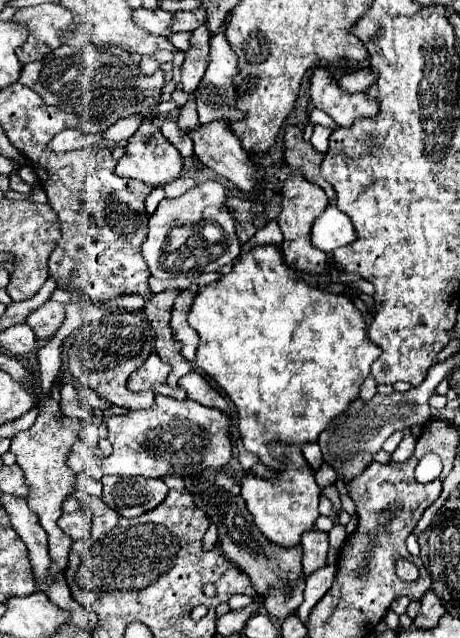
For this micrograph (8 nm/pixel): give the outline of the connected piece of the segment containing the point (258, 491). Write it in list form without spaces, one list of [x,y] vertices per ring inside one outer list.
[[[274,443],[272,455],[278,457],[280,461],[280,471],[278,477],[274,479],[262,479],[256,477],[252,471],[246,471],[242,477],[242,497],[246,501],[248,511],[254,517],[256,527],[276,545],[280,547],[292,547],[300,543],[302,533],[310,531],[320,517],[318,513],[318,497],[320,497],[320,487],[314,481],[314,473],[308,465],[308,461],[302,457],[300,447],[290,447],[290,445],[280,445]]]

